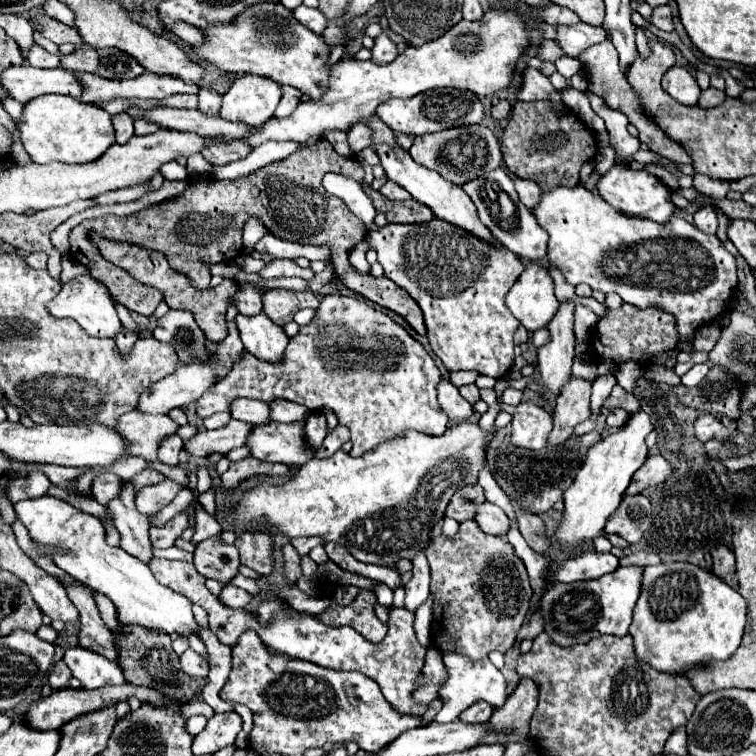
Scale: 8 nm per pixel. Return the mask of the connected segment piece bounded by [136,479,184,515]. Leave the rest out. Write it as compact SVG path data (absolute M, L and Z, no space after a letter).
M170 479L162 481L154 487L146 487L136 493L136 509L142 515L158 513L162 507L166 507L178 495L180 489L184 489L184 487L176 481L170 481Z

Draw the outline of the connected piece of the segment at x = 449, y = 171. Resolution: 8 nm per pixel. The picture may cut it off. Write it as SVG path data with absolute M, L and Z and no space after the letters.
M462 125L438 133L418 135L410 147L410 155L416 163L440 173L446 181L454 185L464 185L474 177L480 177L482 173L496 169L502 163L500 143L496 135L484 125Z

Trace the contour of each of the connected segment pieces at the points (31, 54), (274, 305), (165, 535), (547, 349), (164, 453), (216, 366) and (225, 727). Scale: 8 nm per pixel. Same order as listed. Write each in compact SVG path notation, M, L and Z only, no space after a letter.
M32 45L32 49L26 55L26 63L32 67L46 67L46 69L54 69L60 67L60 57L58 55L50 55L46 49L42 49L40 45Z
M270 289L264 293L264 311L266 315L276 323L276 325L284 325L288 323L294 313L298 313L300 309L316 309L320 305L320 301L316 299L316 295L306 289L306 291L290 291L290 289Z
M176 513L164 527L150 529L150 543L154 547L172 547L174 539L188 527L188 517L184 513Z
M564 301L560 303L556 315L546 325L550 333L550 341L538 347L538 369L542 377L542 385L552 391L560 393L564 383L570 379L572 361L574 361L574 303Z
M178 435L166 437L166 441L162 441L162 447L158 451L158 459L166 465L178 465L180 449L182 449L182 439Z
M228 321L226 325L228 325L228 335L226 335L226 339L220 343L220 347L218 347L218 351L216 351L218 355L216 355L214 361L210 361L210 363L206 363L206 365L184 365L184 367L178 367L178 369L176 369L178 373L168 375L166 379L162 379L162 381L158 381L158 383L154 383L154 385L150 385L150 387L142 393L142 397L138 399L136 411L140 411L140 413L150 413L150 415L166 415L170 409L176 409L176 407L182 409L182 407L186 407L188 403L196 401L210 385L214 385L214 381L222 379L222 377L230 371L232 363L238 361L238 359L240 359L240 353L244 351L244 345L242 345L242 341L240 341L240 335L238 335L236 325L234 325L232 321Z
M220 713L208 719L208 725L202 733L194 737L192 753L194 755L212 755L226 745L236 743L236 735L242 729L242 719L238 713Z

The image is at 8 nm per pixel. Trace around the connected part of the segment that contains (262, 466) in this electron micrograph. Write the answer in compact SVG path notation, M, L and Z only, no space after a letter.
M246 457L242 461L230 463L230 469L222 475L222 487L226 491L236 489L244 479L256 477L256 475L288 475L290 467L284 463L268 463L258 461L254 457Z

